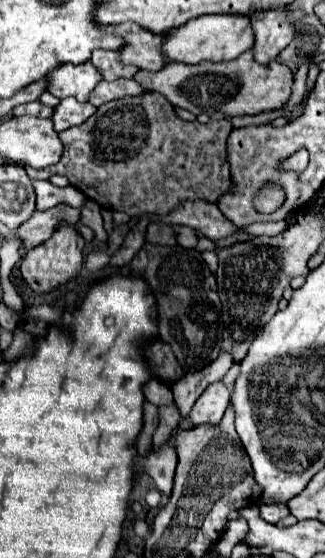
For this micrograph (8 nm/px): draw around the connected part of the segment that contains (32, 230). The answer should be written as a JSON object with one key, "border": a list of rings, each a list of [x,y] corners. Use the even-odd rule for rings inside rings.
{"border":[[[60,204],[59,207],[53,207],[45,212],[36,210],[27,223],[23,223],[17,228],[17,233],[23,239],[25,247],[33,249],[33,247],[45,243],[61,223],[75,225],[79,219],[81,219],[79,209]]]}

